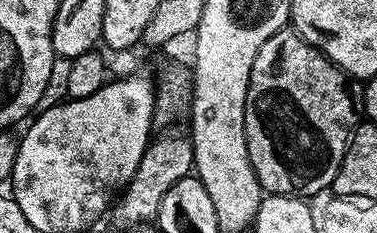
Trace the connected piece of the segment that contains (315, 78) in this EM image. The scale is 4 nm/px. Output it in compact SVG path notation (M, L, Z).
M293 30L272 34L256 62L252 62L252 74L246 99L246 145L256 178L267 193L276 196L311 198L333 185L336 174L344 162L346 148L356 127L354 100L350 97L348 77L327 56L306 44Z

